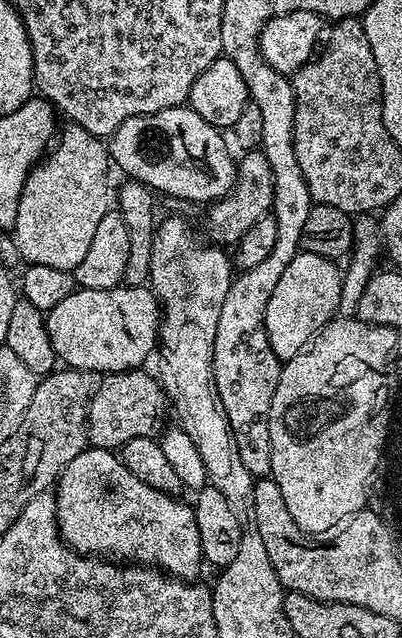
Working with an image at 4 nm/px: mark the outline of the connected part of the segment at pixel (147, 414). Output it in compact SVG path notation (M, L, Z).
M145 369L121 370L119 374L107 374L99 381L94 395L90 397L90 407L86 417L86 437L91 447L100 450L117 451L128 440L136 440L136 436L155 437L163 429L166 414L168 418L168 399L162 383L157 377L145 374Z

